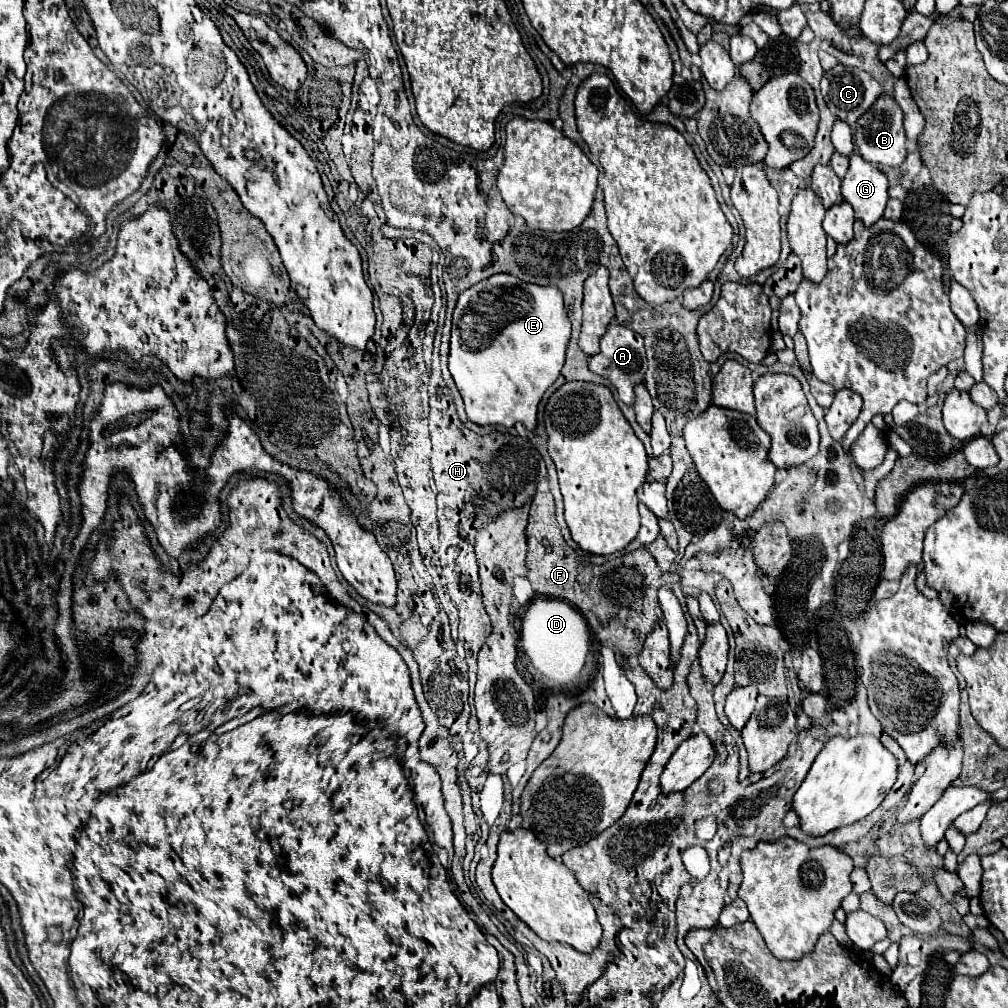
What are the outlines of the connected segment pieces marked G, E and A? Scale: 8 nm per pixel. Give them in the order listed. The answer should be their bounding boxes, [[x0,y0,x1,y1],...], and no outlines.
[[841,153,887,225],[449,273,571,429],[589,323,647,405]]

